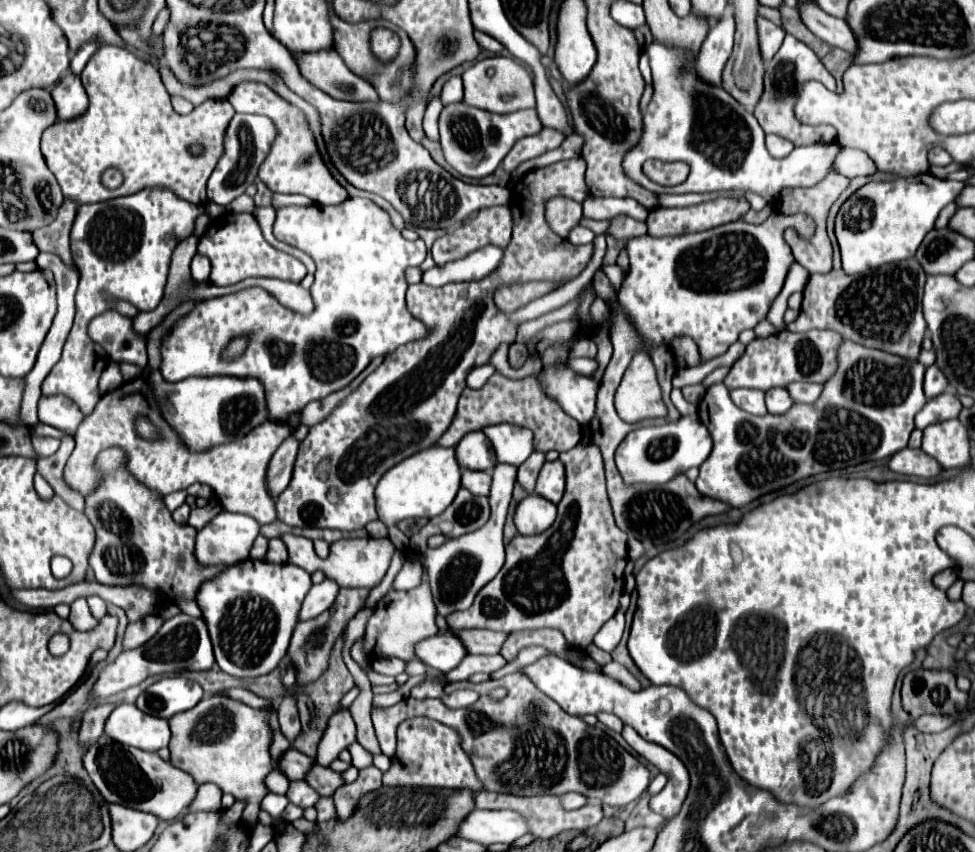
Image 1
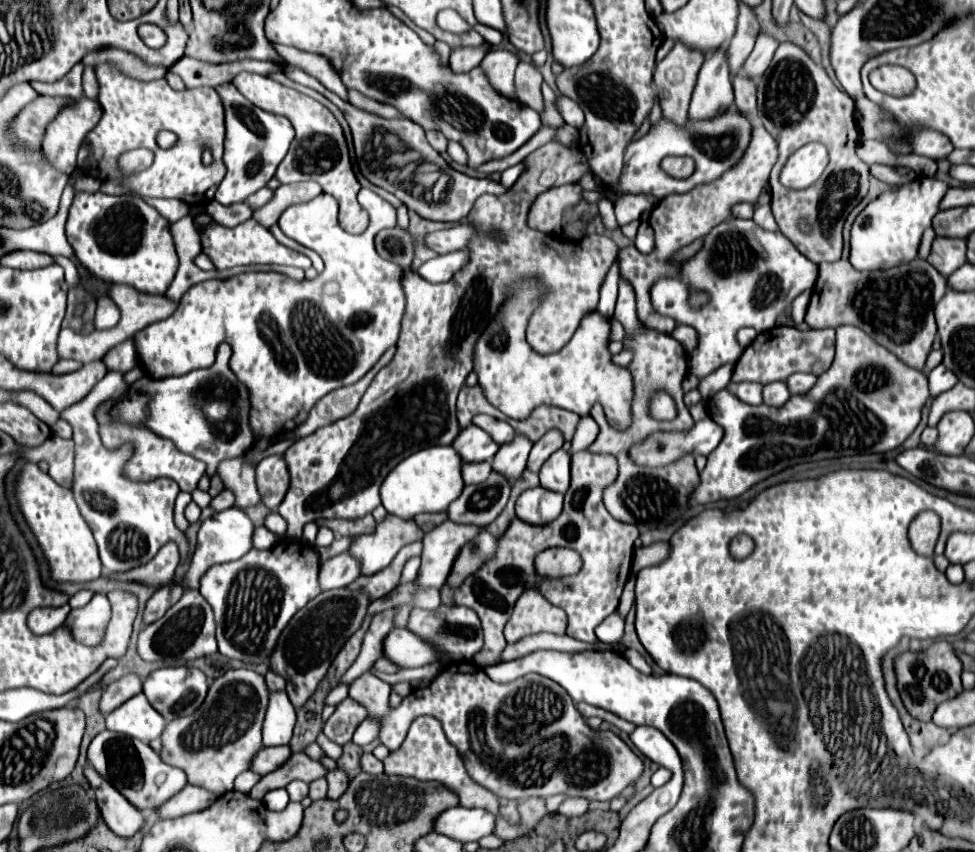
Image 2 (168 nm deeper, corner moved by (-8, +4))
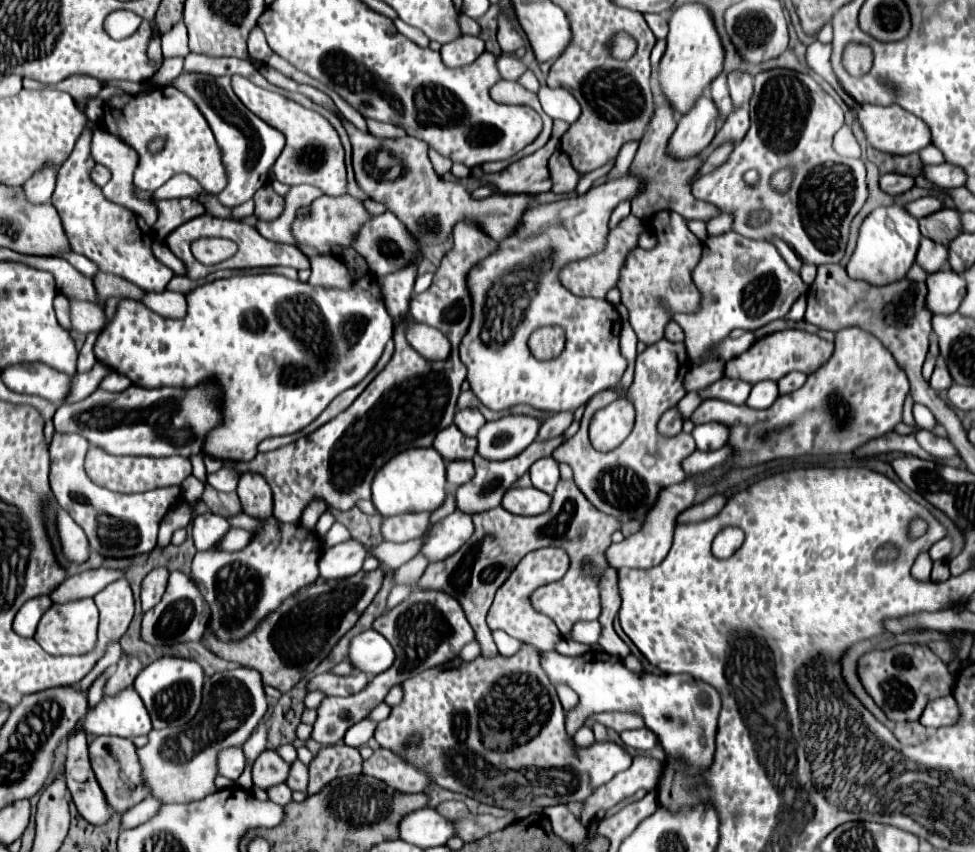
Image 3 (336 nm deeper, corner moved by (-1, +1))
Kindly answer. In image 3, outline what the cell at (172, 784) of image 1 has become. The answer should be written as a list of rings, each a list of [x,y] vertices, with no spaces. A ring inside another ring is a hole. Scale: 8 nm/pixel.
[[[97,736],[89,744],[89,758],[93,772],[97,776],[97,782],[101,790],[105,792],[105,798],[109,800],[109,806],[115,812],[127,812],[141,800],[145,800],[151,794],[151,788],[143,780],[143,768],[137,758],[137,748],[127,738],[113,738],[113,736]]]

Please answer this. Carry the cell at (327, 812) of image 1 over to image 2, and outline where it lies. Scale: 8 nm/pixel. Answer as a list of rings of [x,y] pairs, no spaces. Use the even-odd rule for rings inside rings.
[[[320,777],[320,781],[312,781],[312,783],[308,783],[308,787],[310,787],[308,797],[310,797],[312,801],[316,801],[316,799],[324,799],[324,797],[326,797],[326,779]]]

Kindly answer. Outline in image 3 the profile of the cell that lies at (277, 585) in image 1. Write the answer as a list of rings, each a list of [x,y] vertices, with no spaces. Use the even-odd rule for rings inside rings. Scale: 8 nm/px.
[[[273,518],[263,522],[249,548],[243,548],[241,552],[197,552],[191,566],[191,578],[211,606],[209,630],[215,634],[215,638],[223,642],[237,642],[247,638],[259,626],[259,622],[275,612],[287,598],[317,580],[317,560],[321,552],[321,542],[313,532],[301,528],[299,524],[277,524]]]

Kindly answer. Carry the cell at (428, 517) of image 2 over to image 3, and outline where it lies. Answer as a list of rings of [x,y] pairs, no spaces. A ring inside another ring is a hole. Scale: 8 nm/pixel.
[[[449,490],[449,494],[447,494],[447,498],[445,498],[445,502],[435,510],[435,512],[431,512],[431,518],[429,518],[429,524],[433,526],[433,524],[437,524],[441,518],[445,518],[445,516],[449,516],[451,512],[455,510],[455,504],[453,504],[453,490]]]

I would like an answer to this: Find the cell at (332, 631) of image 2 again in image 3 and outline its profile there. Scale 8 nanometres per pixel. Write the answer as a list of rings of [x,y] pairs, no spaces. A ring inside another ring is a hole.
[[[379,566],[373,572],[359,570],[345,580],[315,582],[309,588],[301,588],[297,596],[285,600],[285,604],[281,604],[281,608],[273,612],[273,616],[269,616],[253,636],[249,636],[249,640],[241,640],[241,644],[221,644],[221,640],[213,640],[213,634],[207,632],[203,642],[217,656],[257,670],[265,684],[287,694],[297,682],[309,676],[333,646],[355,626],[361,612],[379,592],[383,578],[385,568]]]

